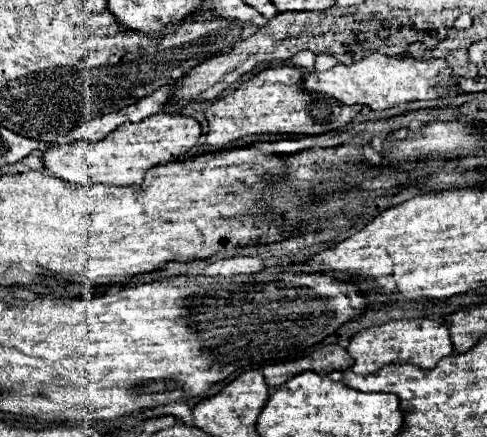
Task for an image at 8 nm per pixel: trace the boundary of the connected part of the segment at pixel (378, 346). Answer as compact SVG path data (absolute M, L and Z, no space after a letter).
M416 318L416 320L394 320L382 326L362 330L356 336L352 336L348 352L354 358L354 368L358 370L372 370L386 364L414 364L422 370L430 370L438 364L440 358L450 356L454 352L454 346L450 344L448 326L428 318Z

